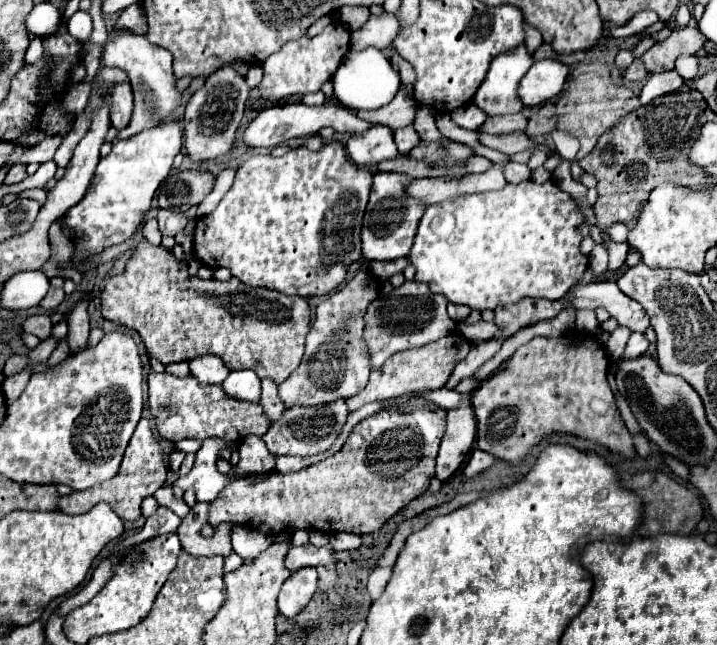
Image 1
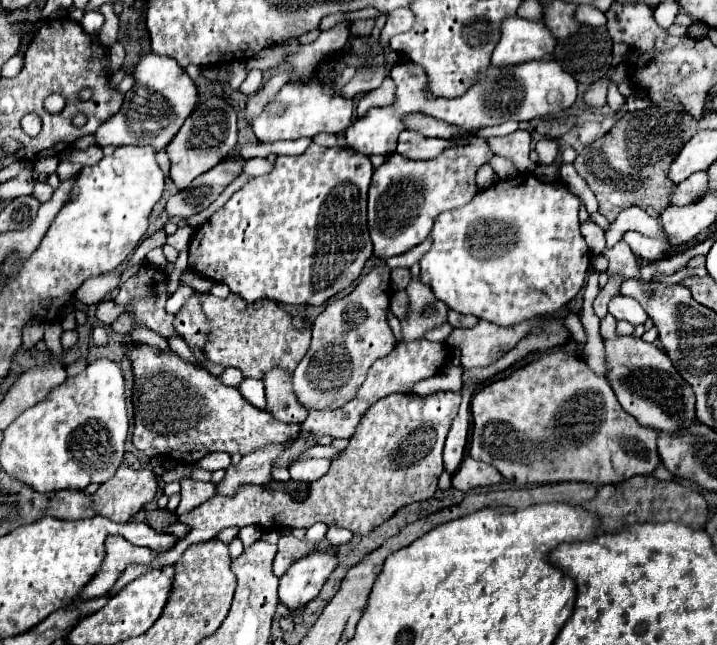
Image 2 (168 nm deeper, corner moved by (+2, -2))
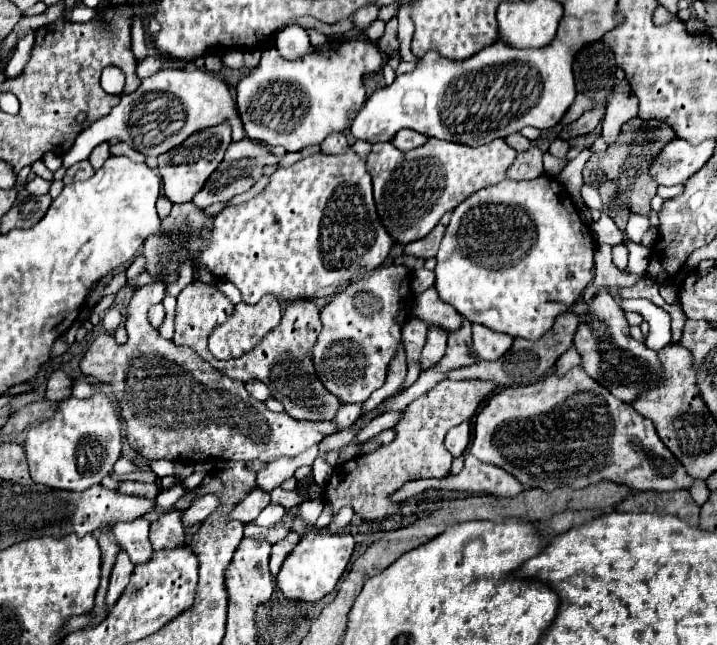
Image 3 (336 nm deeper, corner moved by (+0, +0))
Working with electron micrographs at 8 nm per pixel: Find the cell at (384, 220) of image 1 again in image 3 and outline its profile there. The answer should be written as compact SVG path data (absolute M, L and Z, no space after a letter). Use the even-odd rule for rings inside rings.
M428 139L412 151L398 151L392 143L374 143L366 157L366 169L372 175L378 215L386 231L402 245L426 237L440 217L456 209L474 191L496 185L506 179L506 171L516 159L516 151L504 139L470 149L440 139Z

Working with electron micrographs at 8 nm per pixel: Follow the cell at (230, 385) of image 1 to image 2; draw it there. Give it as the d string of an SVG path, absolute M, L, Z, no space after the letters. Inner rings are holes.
M242 379L242 383L238 385L238 391L248 399L248 403L264 409L266 407L266 399L264 399L264 385L260 379Z

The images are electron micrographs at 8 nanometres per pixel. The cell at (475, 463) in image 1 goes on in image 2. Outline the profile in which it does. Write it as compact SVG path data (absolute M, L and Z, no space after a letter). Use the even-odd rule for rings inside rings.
M466 457L460 465L460 469L456 471L456 475L452 475L452 485L460 491L494 485L500 481L502 481L502 475L492 465L476 461L472 457Z

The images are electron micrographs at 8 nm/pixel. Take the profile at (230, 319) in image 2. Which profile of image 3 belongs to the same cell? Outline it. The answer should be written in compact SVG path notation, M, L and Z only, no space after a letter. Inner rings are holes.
M262 297L262 301L256 305L238 303L234 313L210 333L208 349L216 359L242 357L244 353L254 349L254 345L258 345L258 341L262 341L262 337L270 333L278 323L280 323L280 303L276 297Z

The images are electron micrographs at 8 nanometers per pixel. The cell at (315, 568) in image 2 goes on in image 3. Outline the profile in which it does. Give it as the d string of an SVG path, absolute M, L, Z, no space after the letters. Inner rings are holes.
M304 533L300 537L300 543L286 557L286 561L276 577L276 585L284 593L286 599L320 601L324 595L328 595L336 587L338 579L342 577L350 557L352 557L352 551L354 551L354 537L350 533L340 533L340 535Z

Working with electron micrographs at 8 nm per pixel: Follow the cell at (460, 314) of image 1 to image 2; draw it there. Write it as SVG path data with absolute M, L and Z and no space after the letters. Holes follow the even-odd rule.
M448 311L448 323L452 327L474 327L480 319L474 315L464 315L464 313L456 313L456 311Z

